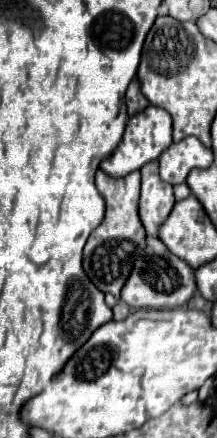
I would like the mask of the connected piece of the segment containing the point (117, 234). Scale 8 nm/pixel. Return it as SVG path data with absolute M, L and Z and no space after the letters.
M98 171L96 187L106 201L106 217L102 225L96 227L88 237L88 243L84 247L84 271L102 293L112 293L116 299L120 299L120 291L134 267L134 253L146 249L146 231L138 215L140 171L130 173L124 179L112 179L104 171Z

